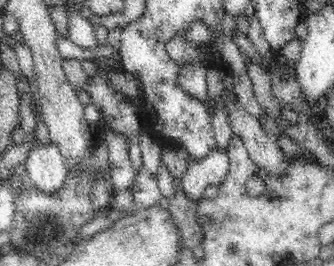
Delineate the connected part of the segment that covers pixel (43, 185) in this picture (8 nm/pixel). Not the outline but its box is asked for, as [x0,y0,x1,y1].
[25,142,68,195]

